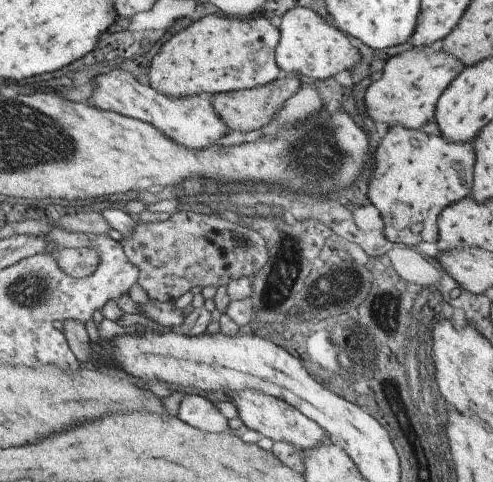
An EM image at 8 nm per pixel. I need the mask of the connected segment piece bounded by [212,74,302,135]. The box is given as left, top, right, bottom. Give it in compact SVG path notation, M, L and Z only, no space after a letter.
M298 74L278 79L267 86L254 89L244 89L236 92L226 92L212 96L216 110L231 130L244 130L252 134L260 134L268 129L277 116L283 112L284 105L302 89L302 80Z

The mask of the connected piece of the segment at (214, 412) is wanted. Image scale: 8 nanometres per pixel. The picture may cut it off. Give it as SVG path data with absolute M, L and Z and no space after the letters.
M206 395L184 396L177 416L208 433L227 433L230 429L230 420L226 414Z

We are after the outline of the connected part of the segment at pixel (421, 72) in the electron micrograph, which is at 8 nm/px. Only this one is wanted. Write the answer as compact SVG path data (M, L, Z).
M412 47L409 51L390 57L383 68L382 78L366 90L364 106L374 122L385 122L404 128L420 128L434 120L440 95L457 78L465 66L451 54L438 51L428 54L424 47Z

